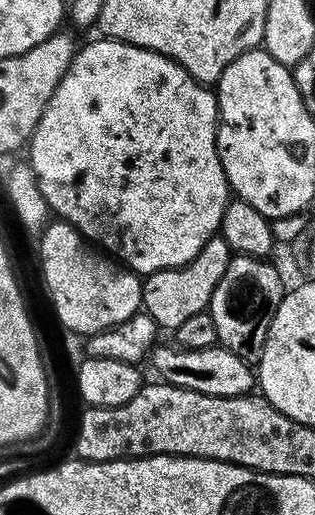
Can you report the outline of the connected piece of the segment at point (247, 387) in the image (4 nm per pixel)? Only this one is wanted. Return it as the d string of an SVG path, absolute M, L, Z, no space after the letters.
M158 344L151 354L153 369L160 380L167 385L178 385L191 391L199 391L203 395L216 397L244 397L255 389L255 369L252 364L220 344L206 349L183 349L172 344Z

